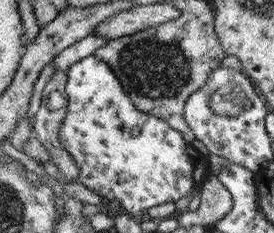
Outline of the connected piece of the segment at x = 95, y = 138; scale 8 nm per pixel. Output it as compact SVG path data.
M95 55L71 64L65 91L68 105L65 120L59 128L61 147L71 155L71 159L75 159L79 169L78 181L110 201L119 201L126 214L140 216L154 204L176 202L191 195L195 187L201 186L209 176L207 159L165 121L139 111L113 70Z

